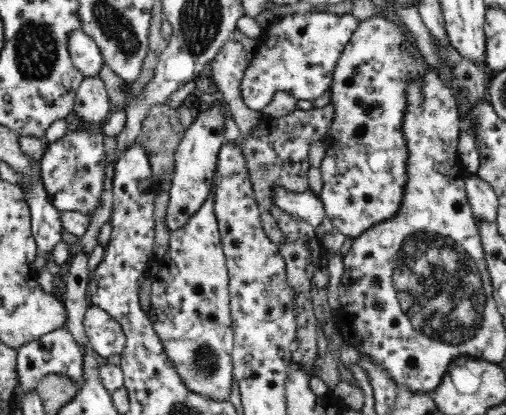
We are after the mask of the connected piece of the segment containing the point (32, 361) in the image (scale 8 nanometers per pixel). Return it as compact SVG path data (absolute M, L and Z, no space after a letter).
M63 326L43 334L39 338L21 345L16 352L17 372L21 377L21 391L36 388L38 380L46 374L53 373L63 375L72 380L80 389L87 379L85 379L85 359L83 359L83 350L77 343L77 339L69 332L67 327Z

